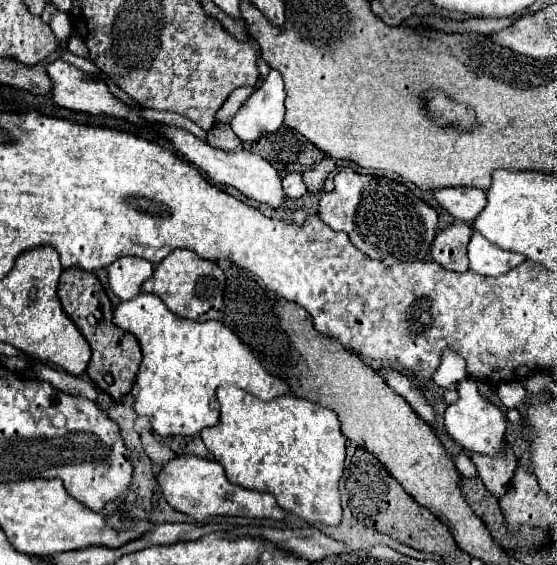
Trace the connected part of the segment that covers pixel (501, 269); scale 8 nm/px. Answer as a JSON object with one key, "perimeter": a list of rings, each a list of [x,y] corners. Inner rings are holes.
{"perimeter":[[[474,232],[468,244],[468,258],[470,270],[480,276],[502,276],[526,260],[522,254],[502,250],[500,246],[488,242],[478,232]]]}

